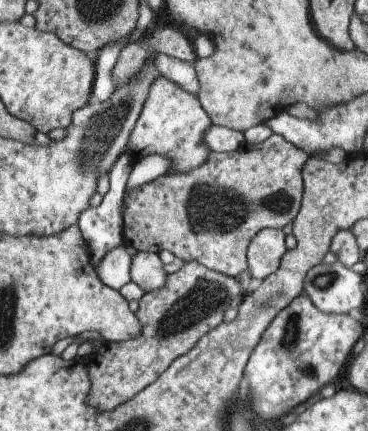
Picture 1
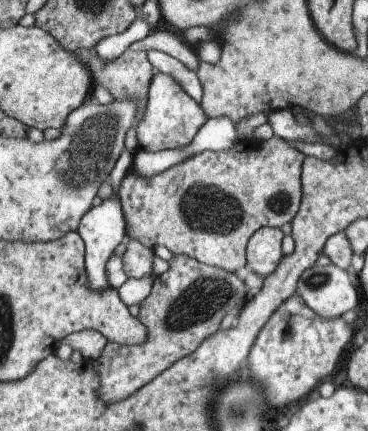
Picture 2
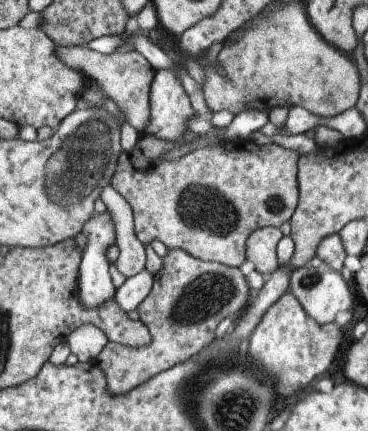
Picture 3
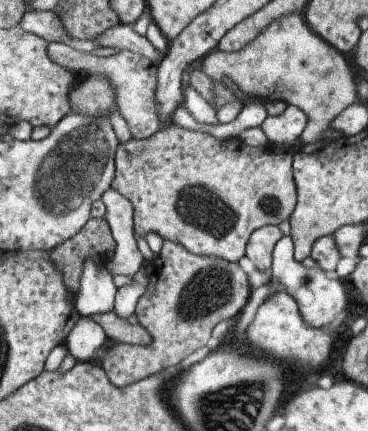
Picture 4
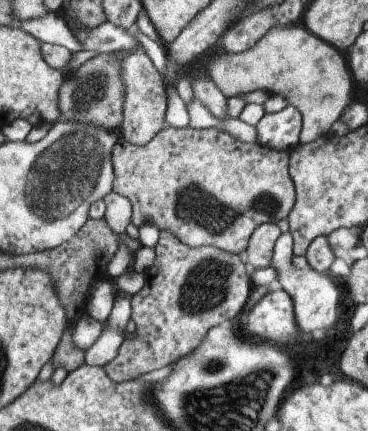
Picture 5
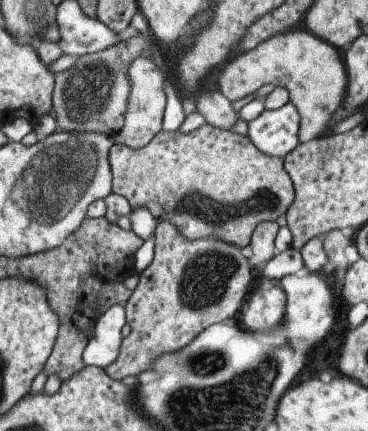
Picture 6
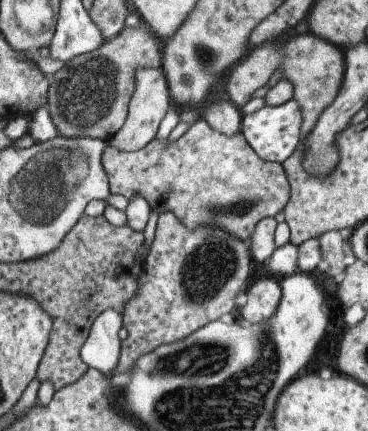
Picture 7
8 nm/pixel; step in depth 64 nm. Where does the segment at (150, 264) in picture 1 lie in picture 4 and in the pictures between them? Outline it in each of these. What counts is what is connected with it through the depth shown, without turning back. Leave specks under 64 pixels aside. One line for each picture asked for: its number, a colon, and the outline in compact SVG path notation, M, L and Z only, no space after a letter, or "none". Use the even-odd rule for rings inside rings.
2: M125 238L123 242L127 246L125 254L123 254L123 272L129 280L155 280L157 274L153 272L153 260L155 260L155 254L153 250L147 250L143 248L139 242L135 240L129 240Z
3: M111 184L101 188L99 198L105 204L105 208L109 208L109 212L113 214L113 224L117 226L115 230L117 230L119 258L115 260L115 266L125 280L131 276L137 276L139 272L145 270L147 252L145 252L145 246L135 238L131 210L127 202L111 188Z
4: M107 188L101 194L101 202L105 206L105 224L115 242L115 254L105 264L111 276L135 276L143 266L143 256L137 248L135 232L133 232L133 208L131 204L117 194L113 188Z

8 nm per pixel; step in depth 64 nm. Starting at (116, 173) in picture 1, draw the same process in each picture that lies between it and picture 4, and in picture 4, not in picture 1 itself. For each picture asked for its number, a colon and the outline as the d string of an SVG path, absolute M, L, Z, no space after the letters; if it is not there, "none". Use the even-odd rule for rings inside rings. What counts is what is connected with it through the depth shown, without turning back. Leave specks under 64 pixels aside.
2: M123 150L121 156L117 158L111 174L109 174L109 184L111 184L111 196L103 198L99 206L89 208L77 226L77 234L85 246L85 272L87 272L87 280L91 284L91 288L105 288L109 286L105 282L105 262L111 258L111 254L117 250L119 244L125 242L125 220L121 214L121 202L119 202L119 186L123 182L123 178L127 178L127 174L133 168L133 160L135 156L129 150Z
3: M105 208L103 212L91 212L89 218L81 226L79 234L83 236L83 258L81 258L81 266L79 266L79 284L77 286L79 286L81 304L85 308L99 306L107 298L115 296L115 288L113 288L111 276L109 276L109 262L107 262L107 250L117 244L115 228L117 226L113 224L113 214L109 212L109 208Z
4: M87 258L81 266L79 290L75 294L73 306L81 318L109 314L115 306L117 288L113 286L113 276L107 272L105 264L99 266L93 258Z

